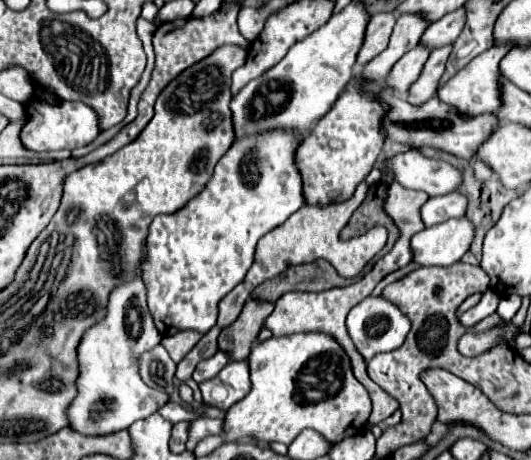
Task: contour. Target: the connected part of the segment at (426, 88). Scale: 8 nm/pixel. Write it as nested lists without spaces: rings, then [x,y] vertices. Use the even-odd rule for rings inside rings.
[[[445,45],[445,47],[437,47],[431,51],[431,57],[427,59],[419,79],[411,85],[409,89],[409,97],[407,101],[411,105],[423,105],[425,101],[429,101],[431,97],[435,97],[437,93],[437,83],[445,71],[445,63],[449,59],[453,51],[453,45]]]

